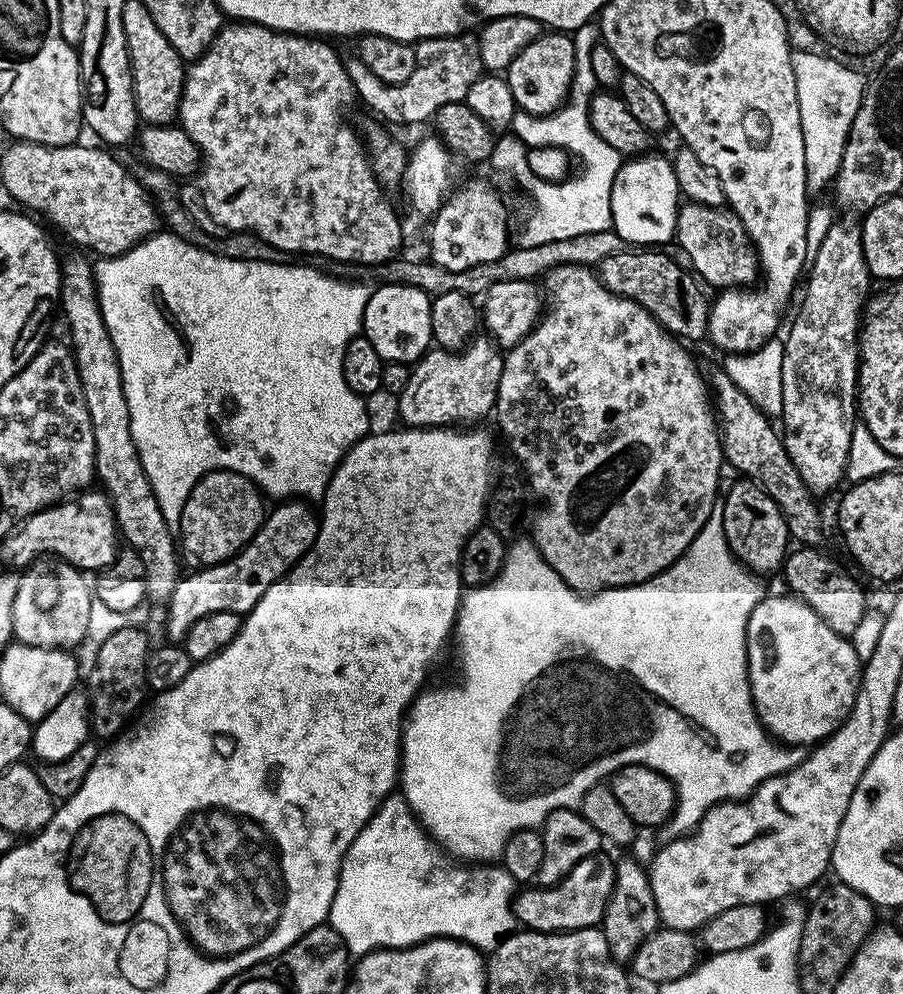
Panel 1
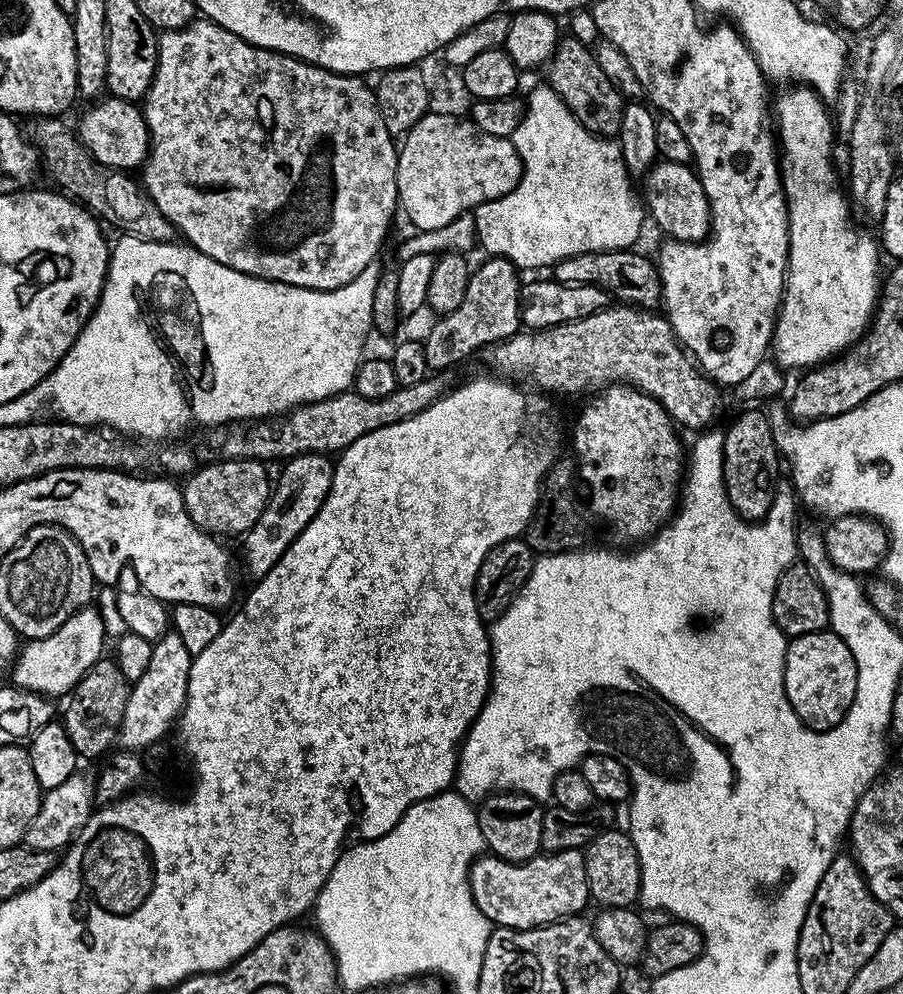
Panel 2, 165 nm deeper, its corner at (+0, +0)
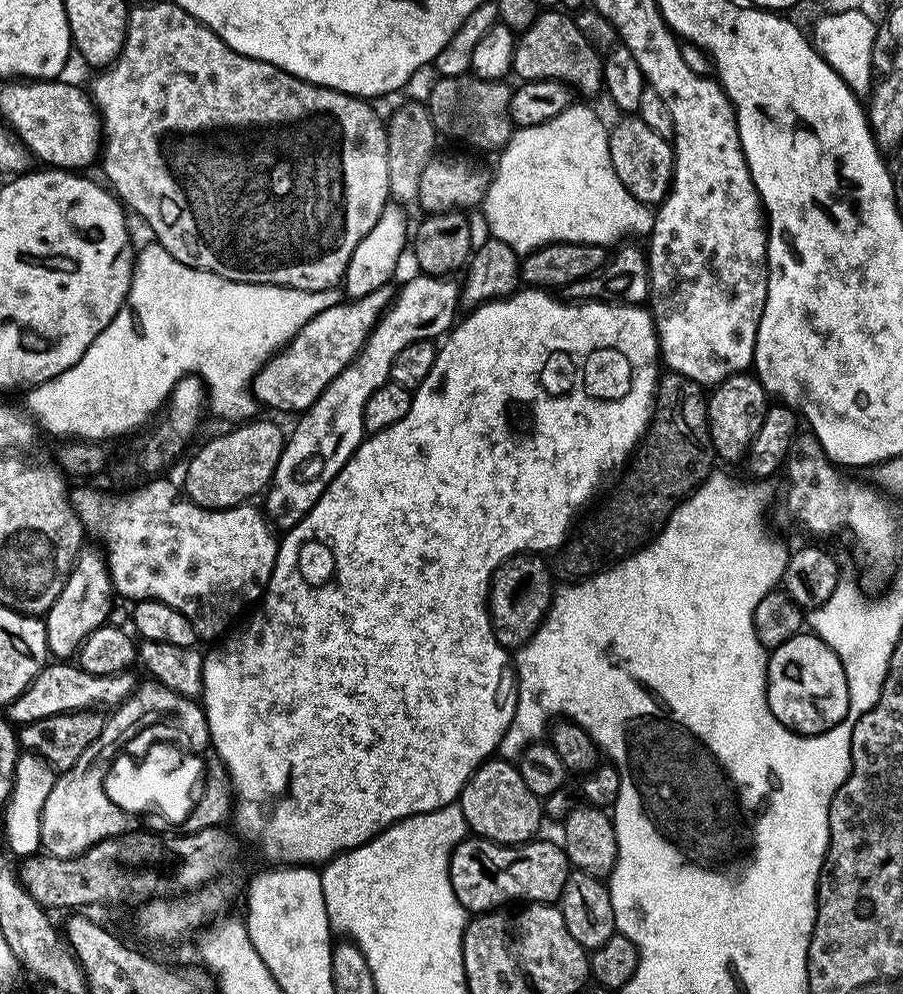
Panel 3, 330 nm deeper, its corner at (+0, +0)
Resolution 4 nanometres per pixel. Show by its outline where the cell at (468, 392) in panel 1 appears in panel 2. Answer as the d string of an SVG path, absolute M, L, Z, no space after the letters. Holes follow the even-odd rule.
M484 258L480 265L471 269L466 295L462 297L462 303L458 305L458 310L450 314L439 317L436 325L428 332L428 337L423 337L422 343L426 350L426 362L429 369L448 370L451 364L456 364L459 360L464 360L467 356L472 356L476 351L487 349L489 346L499 344L502 340L508 340L517 332L521 331L520 322L520 290L522 280L519 280L518 269L515 264L508 260L499 258Z

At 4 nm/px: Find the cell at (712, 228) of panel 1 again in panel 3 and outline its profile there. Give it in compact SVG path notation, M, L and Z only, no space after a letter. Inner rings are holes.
M624 114L608 134L610 162L626 190L649 206L659 205L668 194L672 180L674 148L665 137L654 134L638 114Z

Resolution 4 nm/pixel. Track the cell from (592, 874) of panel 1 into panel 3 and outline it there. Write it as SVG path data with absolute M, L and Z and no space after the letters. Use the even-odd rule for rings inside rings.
M465 838L448 860L450 886L465 910L472 914L508 906L511 900L534 904L559 901L570 875L568 856L559 843L533 838L527 844L495 844L483 838Z

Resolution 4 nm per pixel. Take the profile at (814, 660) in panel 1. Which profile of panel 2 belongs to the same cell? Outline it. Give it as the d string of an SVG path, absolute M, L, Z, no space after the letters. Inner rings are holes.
M835 631L811 632L795 637L784 654L784 694L798 718L816 732L840 728L842 718L852 711L858 670L850 646Z

